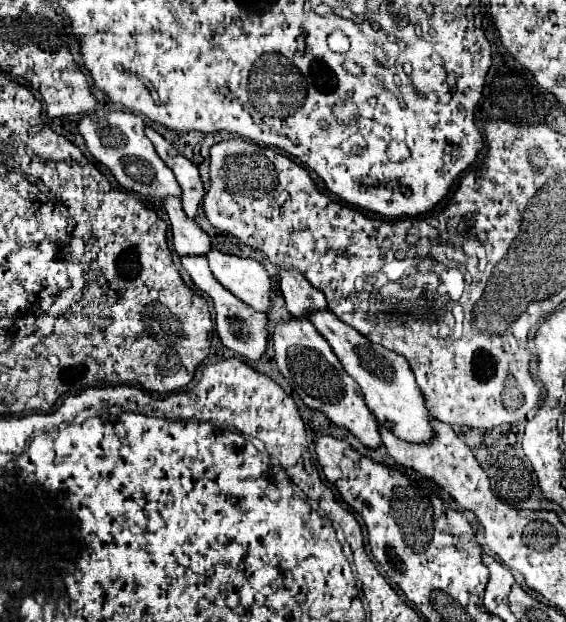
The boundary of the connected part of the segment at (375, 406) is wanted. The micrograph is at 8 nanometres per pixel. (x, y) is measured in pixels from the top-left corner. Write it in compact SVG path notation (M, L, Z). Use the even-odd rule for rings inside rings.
M329 309L309 311L307 317L315 325L315 329L329 341L343 369L359 383L367 407L375 413L379 421L383 421L393 433L397 433L397 437L411 443L425 443L433 437L433 431L429 427L429 411L425 409L425 399L421 397L415 377L401 355L393 355L389 349L373 345L353 327L339 321Z

